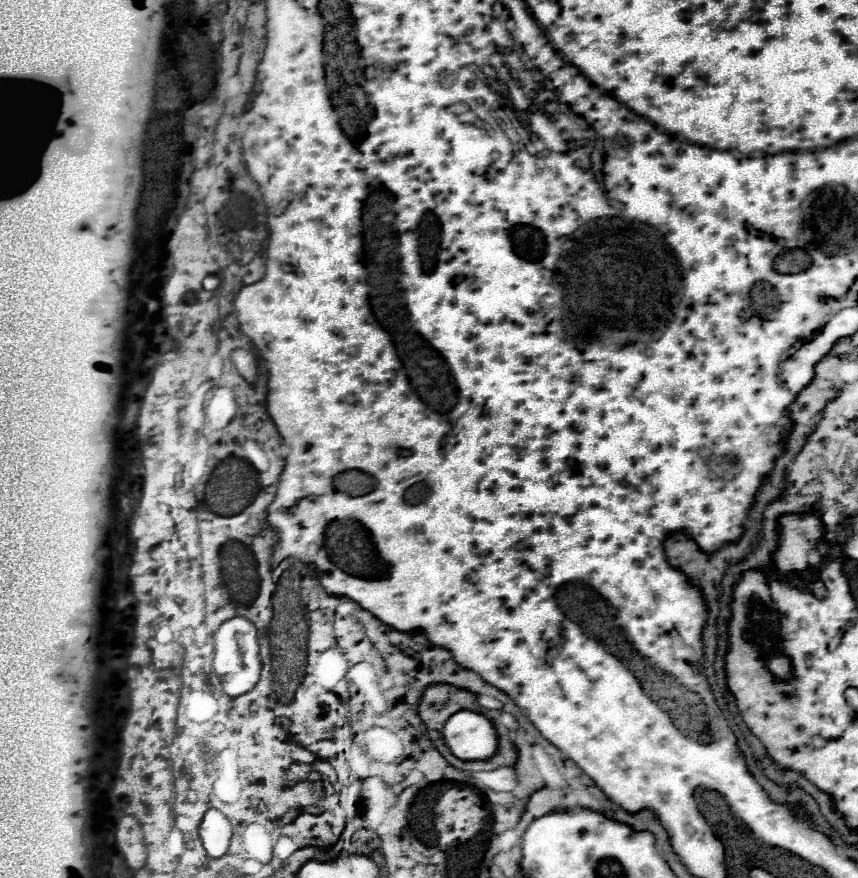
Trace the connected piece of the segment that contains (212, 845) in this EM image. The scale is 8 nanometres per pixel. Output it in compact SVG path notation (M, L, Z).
M218 810L206 812L202 826L200 826L200 838L204 842L208 856L212 858L224 856L230 846L230 836L232 836L232 826L228 818Z

